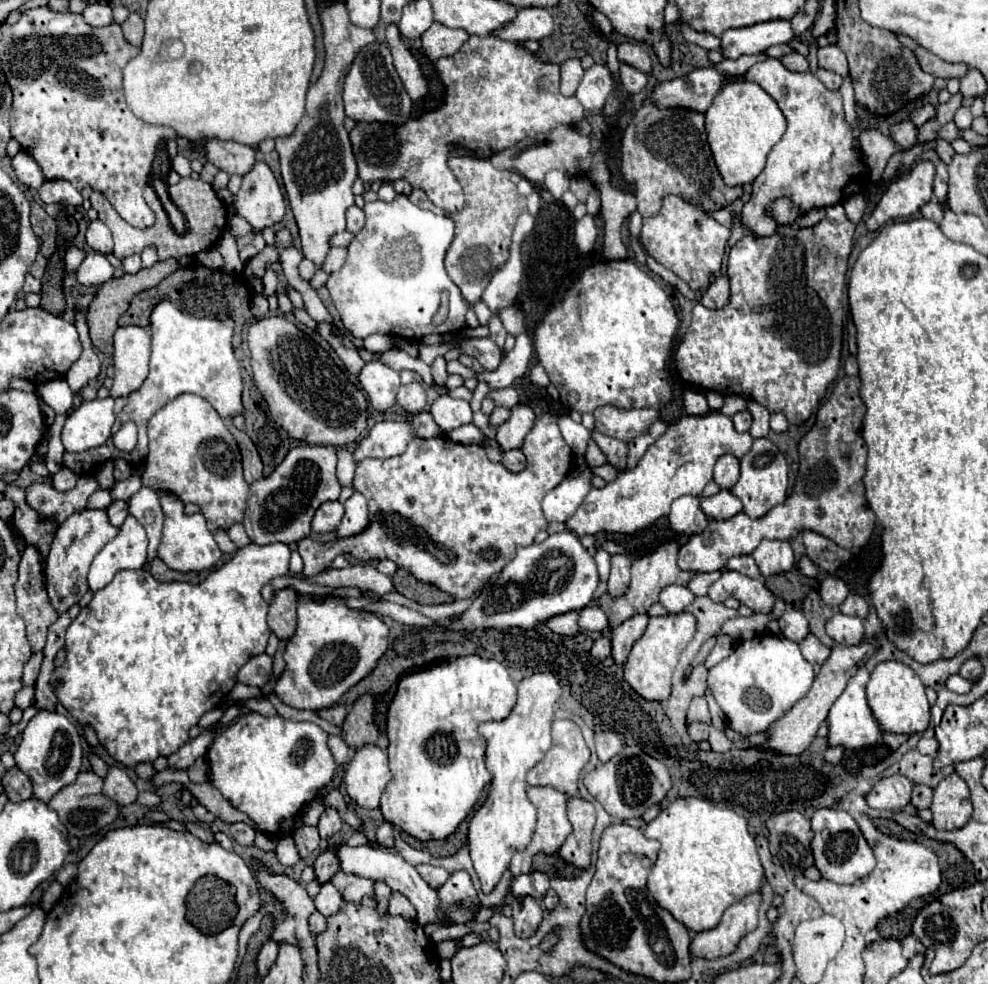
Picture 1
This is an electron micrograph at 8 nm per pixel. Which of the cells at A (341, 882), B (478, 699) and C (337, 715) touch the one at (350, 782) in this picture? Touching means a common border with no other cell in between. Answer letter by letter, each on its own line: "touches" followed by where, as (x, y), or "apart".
A: apart
B: touches (391, 778)
C: apart

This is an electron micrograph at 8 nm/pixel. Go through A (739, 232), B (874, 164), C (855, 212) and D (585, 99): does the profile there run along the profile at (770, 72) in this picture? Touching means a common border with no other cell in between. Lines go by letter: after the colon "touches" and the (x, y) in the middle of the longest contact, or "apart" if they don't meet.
A: touches (747, 226)
B: touches (864, 161)
C: touches (852, 195)
D: apart

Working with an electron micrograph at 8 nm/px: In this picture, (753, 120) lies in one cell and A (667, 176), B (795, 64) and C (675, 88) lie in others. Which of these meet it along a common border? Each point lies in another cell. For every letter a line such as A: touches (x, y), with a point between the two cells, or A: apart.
A: touches (713, 157)
B: apart
C: touches (716, 93)

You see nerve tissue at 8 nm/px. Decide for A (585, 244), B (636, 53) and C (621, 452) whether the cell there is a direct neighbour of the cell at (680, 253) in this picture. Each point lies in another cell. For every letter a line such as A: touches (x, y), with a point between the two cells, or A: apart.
A: apart
B: apart
C: apart

